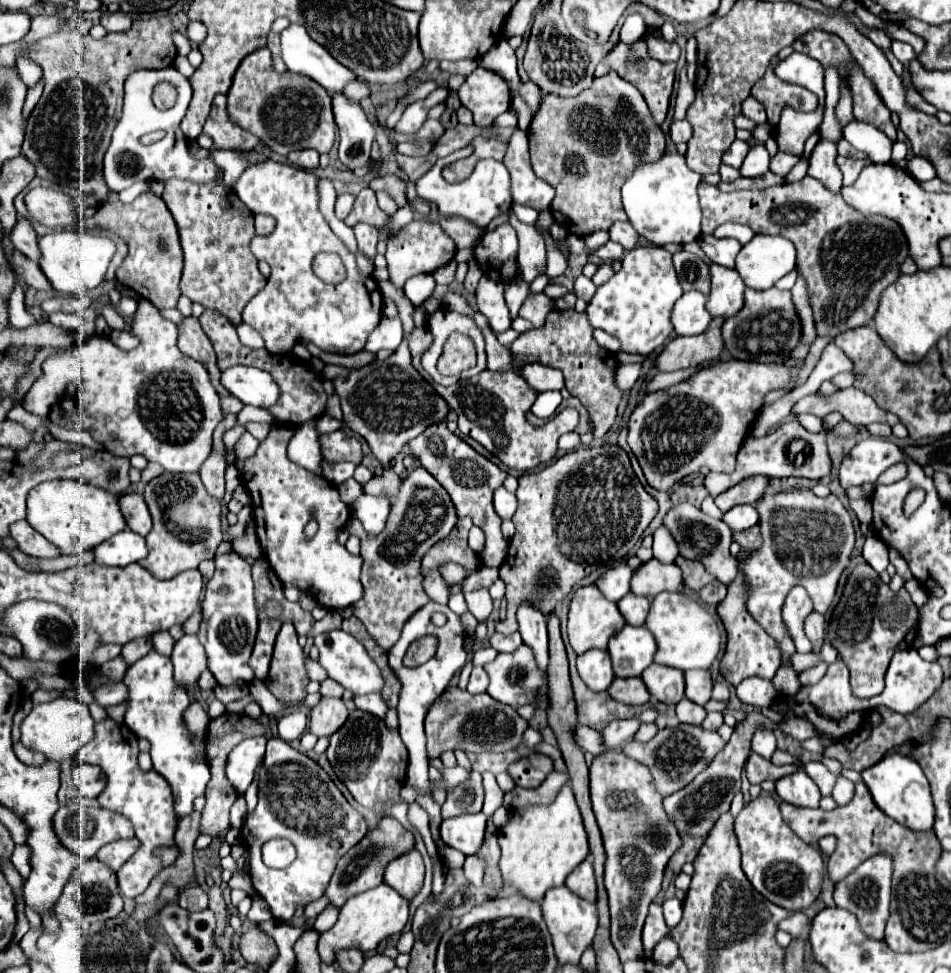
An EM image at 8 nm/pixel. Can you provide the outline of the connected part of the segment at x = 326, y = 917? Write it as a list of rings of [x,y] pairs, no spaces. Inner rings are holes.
[[[329,904],[329,906],[317,916],[313,928],[315,928],[317,932],[325,932],[325,930],[329,930],[335,922],[337,922],[337,908],[335,908],[333,904]]]

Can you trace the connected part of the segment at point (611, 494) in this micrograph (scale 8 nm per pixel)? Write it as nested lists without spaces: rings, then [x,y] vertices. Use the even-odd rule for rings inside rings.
[[[619,446],[571,450],[547,468],[519,476],[519,488],[515,496],[519,504],[513,516],[515,536],[509,544],[509,554],[499,572],[499,578],[505,582],[507,598],[507,618],[505,622],[497,624],[497,630],[503,634],[517,630],[515,606],[519,606],[523,598],[531,598],[531,602],[535,602],[545,616],[551,614],[551,610],[557,608],[557,602],[561,602],[571,592],[571,586],[597,568],[597,546],[611,546],[611,566],[623,562],[623,558],[641,540],[643,530],[657,514],[655,498],[651,498],[639,484],[627,452]]]

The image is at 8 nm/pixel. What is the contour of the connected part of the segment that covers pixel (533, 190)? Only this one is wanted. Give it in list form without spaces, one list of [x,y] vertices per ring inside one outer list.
[[[519,128],[514,130],[512,143],[508,143],[503,164],[511,174],[513,202],[521,206],[531,206],[537,212],[543,212],[551,206],[555,190],[551,184],[537,178],[531,168],[527,131]]]

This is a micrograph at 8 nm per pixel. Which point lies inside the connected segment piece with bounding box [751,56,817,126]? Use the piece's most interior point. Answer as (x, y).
(775, 95)

